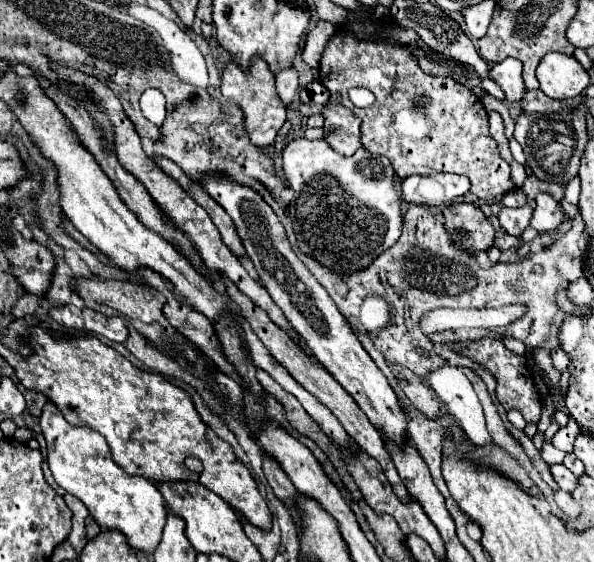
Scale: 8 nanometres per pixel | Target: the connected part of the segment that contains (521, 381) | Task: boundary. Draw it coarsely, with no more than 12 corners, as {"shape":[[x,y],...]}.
{"shape":[[496,338],[456,342],[496,378],[496,398],[526,422],[542,414],[526,356]]}

